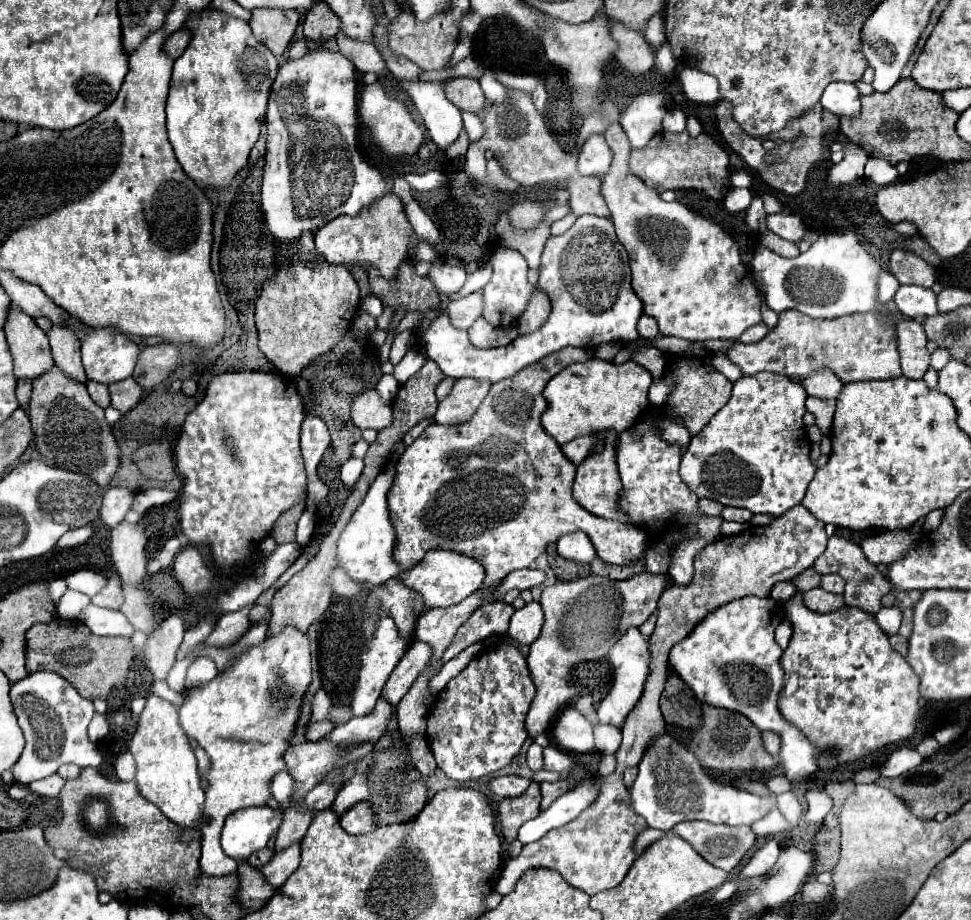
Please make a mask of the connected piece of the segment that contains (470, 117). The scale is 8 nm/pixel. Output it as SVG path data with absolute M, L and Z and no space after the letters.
M462 112L462 118L464 118L464 128L466 128L466 134L468 134L470 142L478 142L480 136L482 136L480 118L476 114L470 114L470 112Z

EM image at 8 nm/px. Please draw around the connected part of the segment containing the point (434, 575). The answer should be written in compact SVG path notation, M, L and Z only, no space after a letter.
M434 550L434 552L428 552L416 568L398 574L398 578L410 590L414 590L422 596L424 606L428 606L428 608L448 608L448 606L462 602L472 592L480 590L482 580L484 580L484 568L482 568L482 564L478 566L478 562L470 556L450 552L450 550Z

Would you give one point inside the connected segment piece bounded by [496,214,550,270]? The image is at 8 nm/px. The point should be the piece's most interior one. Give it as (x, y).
(530, 244)

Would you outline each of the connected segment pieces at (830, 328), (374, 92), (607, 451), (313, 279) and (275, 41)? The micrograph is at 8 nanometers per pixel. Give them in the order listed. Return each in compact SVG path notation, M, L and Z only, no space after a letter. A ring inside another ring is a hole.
M784 310L778 326L770 330L764 340L756 344L732 342L724 354L744 376L768 370L792 380L802 380L814 370L830 368L844 384L848 384L854 380L888 380L900 376L900 356L896 346L896 330L886 328L876 312L818 320L798 310Z
M380 82L364 86L360 100L358 100L358 118L362 124L366 124L370 128L372 140L376 142L380 152L386 156L392 156L392 158L414 156L424 142L424 130L412 120L408 108L400 100L386 94L386 90L382 88Z
M614 429L606 431L606 440L602 454L590 454L576 472L576 480L574 480L574 498L580 502L580 506L584 506L590 514L606 518L606 520L616 520L622 524L632 524L628 514L620 508L620 490L622 490L622 482L618 482L618 462L614 458L614 443L617 439L617 432Z
M304 232L288 250L292 270L276 266L276 278L268 280L256 302L256 328L260 334L260 350L284 374L298 376L314 358L334 348L340 332L352 324L360 306L358 284L348 268L332 266L318 254L314 236Z
M252 10L250 28L256 40L280 58L296 32L298 20L300 14L296 10Z

